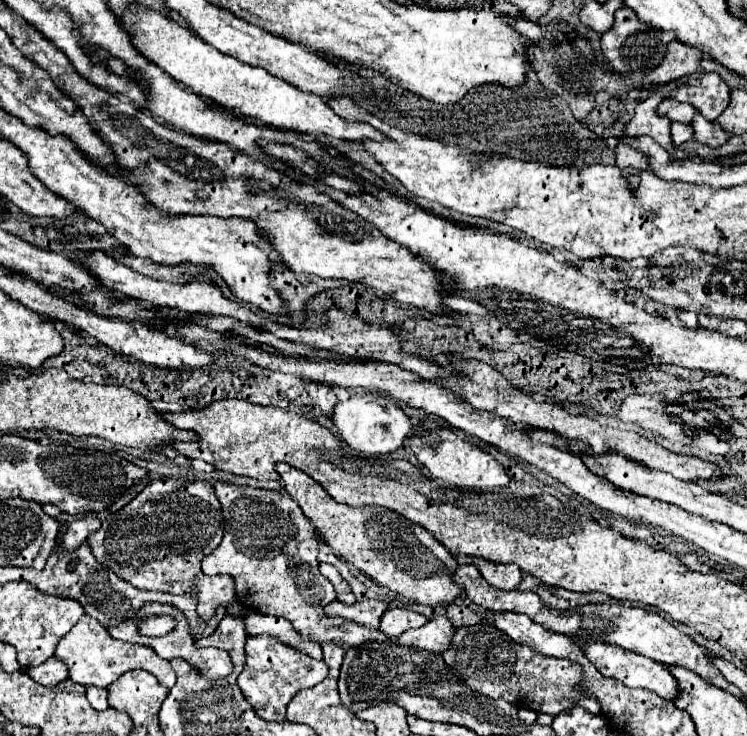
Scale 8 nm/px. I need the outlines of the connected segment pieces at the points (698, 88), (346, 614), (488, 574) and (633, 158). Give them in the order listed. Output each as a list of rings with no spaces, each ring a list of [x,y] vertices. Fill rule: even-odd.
[[[695,71],[685,79],[683,85],[673,91],[673,97],[677,101],[695,105],[705,119],[715,121],[719,113],[723,113],[723,109],[727,107],[729,87],[717,73]]]
[[[367,599],[363,603],[355,603],[355,605],[345,605],[341,601],[331,601],[325,607],[325,615],[327,617],[341,617],[341,619],[349,619],[355,621],[357,625],[363,625],[367,629],[379,629],[379,617],[383,615],[383,611],[389,605],[385,601],[379,599]]]
[[[475,557],[473,565],[479,569],[479,573],[485,577],[485,581],[497,589],[511,591],[521,583],[521,569],[517,565],[493,563],[493,561],[487,561],[481,557]]]
[[[617,145],[615,153],[617,153],[617,165],[621,169],[625,167],[643,169],[643,153],[635,153],[635,149],[627,149],[625,145]]]

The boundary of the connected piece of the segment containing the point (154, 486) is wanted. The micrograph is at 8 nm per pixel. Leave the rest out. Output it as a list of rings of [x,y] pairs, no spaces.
[[[159,479],[147,485],[121,511],[109,515],[99,533],[91,535],[89,547],[101,565],[139,589],[197,595],[197,615],[201,621],[209,621],[219,605],[239,603],[231,577],[209,577],[201,571],[201,559],[219,545],[221,537],[221,503],[207,481]]]

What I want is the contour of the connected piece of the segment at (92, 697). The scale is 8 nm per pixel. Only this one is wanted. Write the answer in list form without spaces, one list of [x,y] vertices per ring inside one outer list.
[[[87,685],[87,687],[85,687],[85,691],[87,691],[87,699],[89,699],[89,703],[91,703],[95,709],[103,711],[103,709],[107,709],[107,707],[109,707],[109,703],[107,703],[107,691],[105,691],[103,687]]]

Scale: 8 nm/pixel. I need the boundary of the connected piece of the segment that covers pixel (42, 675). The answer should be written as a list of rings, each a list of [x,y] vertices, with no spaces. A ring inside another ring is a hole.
[[[51,657],[45,663],[41,663],[39,667],[29,667],[27,675],[45,687],[51,687],[51,685],[57,685],[59,681],[67,679],[67,667],[63,665],[63,661]]]

